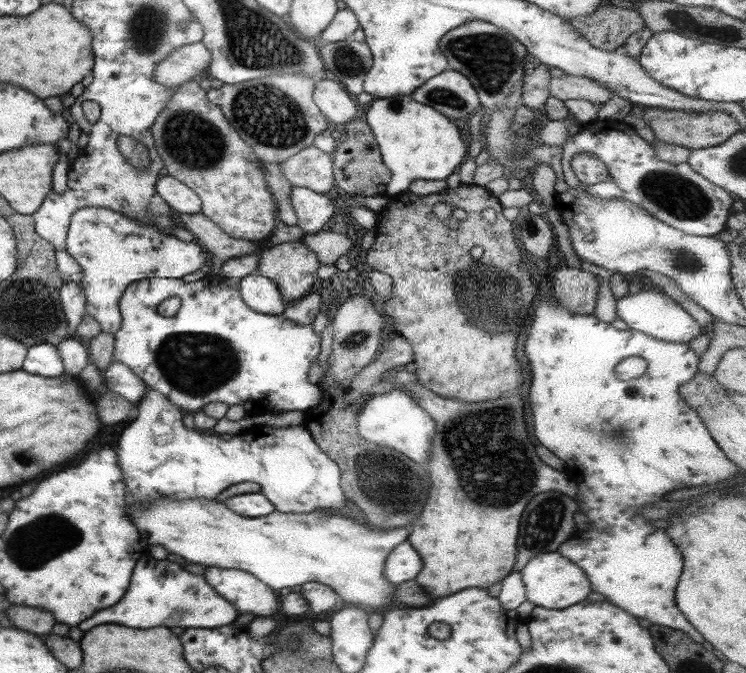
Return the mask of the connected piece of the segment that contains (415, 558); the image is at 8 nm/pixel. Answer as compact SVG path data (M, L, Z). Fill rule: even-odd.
M401 542L387 554L383 562L383 575L387 582L396 585L413 580L421 568L423 564L419 554L415 554L407 542Z

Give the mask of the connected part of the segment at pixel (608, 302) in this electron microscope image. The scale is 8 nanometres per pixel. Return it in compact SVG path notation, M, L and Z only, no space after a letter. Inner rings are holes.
M583 260L580 261L580 269L583 272L593 274L593 276L597 276L597 278L599 278L597 300L592 315L595 316L597 320L611 324L611 322L613 322L613 320L616 318L616 298L609 290L609 272L607 270L598 268L595 266L595 264L583 262Z

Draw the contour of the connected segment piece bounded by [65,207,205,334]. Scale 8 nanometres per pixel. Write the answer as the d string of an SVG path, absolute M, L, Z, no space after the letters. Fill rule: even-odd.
M86 207L71 214L68 231L65 239L65 250L79 264L83 277L79 280L79 286L83 288L85 296L85 312L100 326L101 333L113 334L117 332L121 324L121 315L117 304L121 294L127 285L143 278L153 276L163 279L181 279L187 274L200 270L205 263L205 252L193 241L185 242L177 237L159 232L155 226L143 226L135 220L117 214L108 209Z

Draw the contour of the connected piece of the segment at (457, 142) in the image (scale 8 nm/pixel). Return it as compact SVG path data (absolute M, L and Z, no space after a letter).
M410 95L372 99L365 122L378 145L380 161L390 173L386 197L406 192L413 180L445 180L465 159L467 148L452 121L434 108L411 100Z

